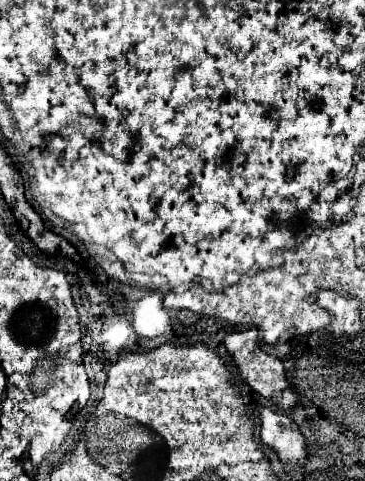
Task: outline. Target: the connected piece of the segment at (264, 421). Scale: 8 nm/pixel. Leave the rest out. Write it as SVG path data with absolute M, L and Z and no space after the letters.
M259 407L259 421L263 445L271 447L277 453L279 461L303 465L307 455L307 443L293 419L273 411L271 407Z

